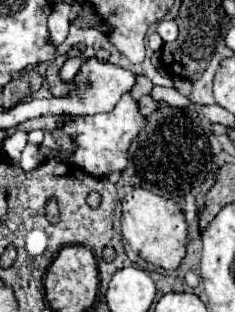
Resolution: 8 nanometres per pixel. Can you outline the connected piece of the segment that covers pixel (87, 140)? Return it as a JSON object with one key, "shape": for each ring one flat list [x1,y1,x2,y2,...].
{"shape":[[124,94,122,100,116,104,114,110,108,114,96,114,96,116,78,116,78,120,68,122,62,126,66,134,70,134,78,148,74,150,74,156,70,156,70,162,78,168,86,170,90,176,98,174,110,174,110,172,122,172,126,168,128,160,128,146,132,138,144,128,146,120,138,112,138,104,130,98,130,94]]}

